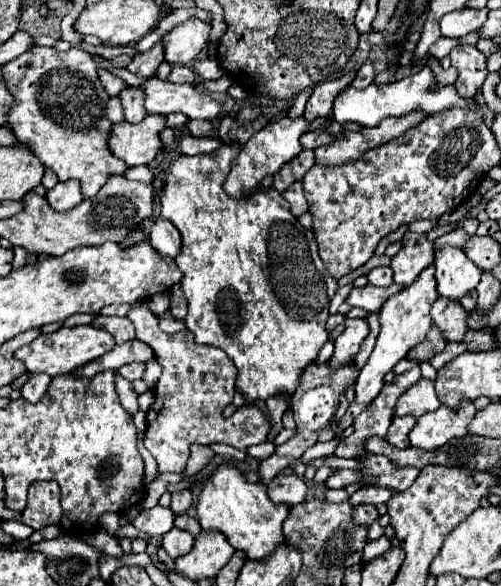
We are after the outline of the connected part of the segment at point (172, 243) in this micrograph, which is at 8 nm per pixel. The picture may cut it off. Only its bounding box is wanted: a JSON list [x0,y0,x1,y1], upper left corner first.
[151,216,179,258]

